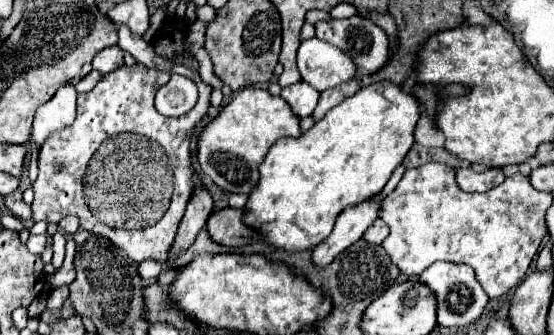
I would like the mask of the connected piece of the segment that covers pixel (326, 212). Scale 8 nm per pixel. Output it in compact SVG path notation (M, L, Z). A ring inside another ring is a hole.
M377 82L363 86L357 94L349 96L345 102L327 112L323 120L315 122L315 126L309 132L301 134L299 138L281 138L269 150L265 162L259 166L261 180L249 196L249 202L245 206L247 214L243 220L249 226L257 228L263 236L267 236L269 244L285 248L289 252L315 248L313 262L317 266L331 264L337 254L355 244L363 236L363 232L371 226L371 222L377 220L383 200L371 196L377 196L383 190L393 170L403 162L403 158L411 150L413 130L421 118L421 112L423 104L419 102L419 98L411 92L405 92L401 86L393 86L393 82Z

